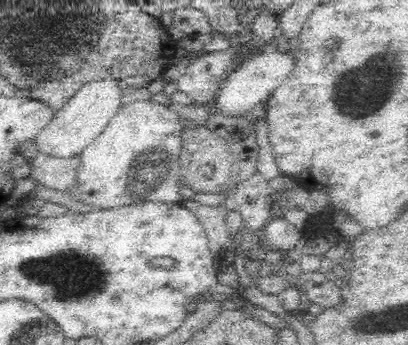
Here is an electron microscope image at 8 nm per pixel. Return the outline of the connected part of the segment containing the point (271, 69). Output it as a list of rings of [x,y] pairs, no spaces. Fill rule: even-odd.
[[[274,45],[263,48],[259,55],[246,58],[239,66],[229,72],[228,78],[222,83],[214,100],[214,111],[226,116],[240,116],[260,101],[268,101],[271,94],[286,81],[287,77],[296,69],[294,57],[286,51],[280,51]]]

